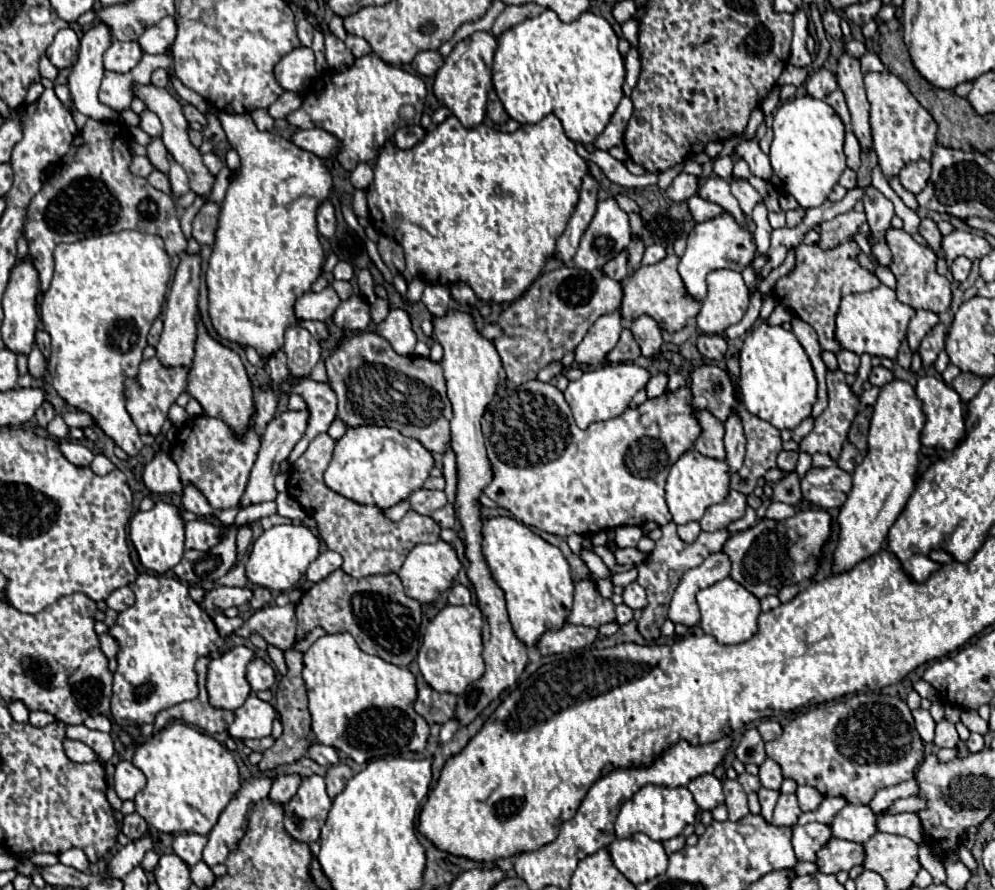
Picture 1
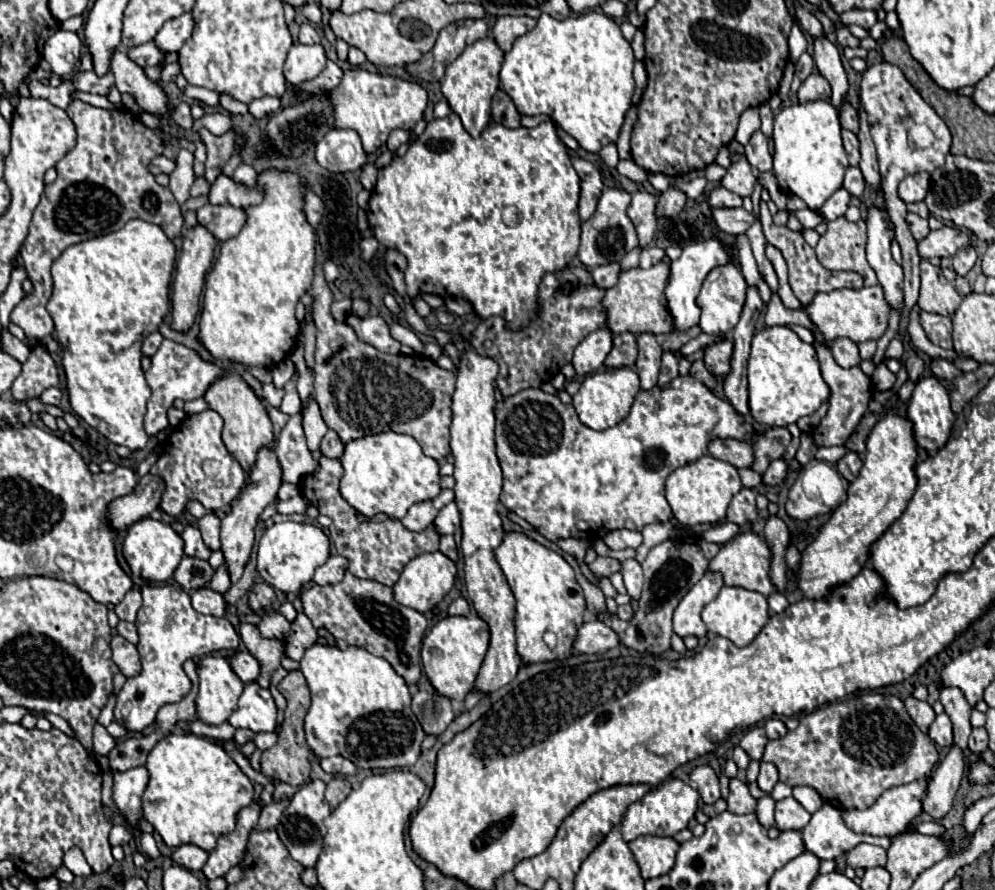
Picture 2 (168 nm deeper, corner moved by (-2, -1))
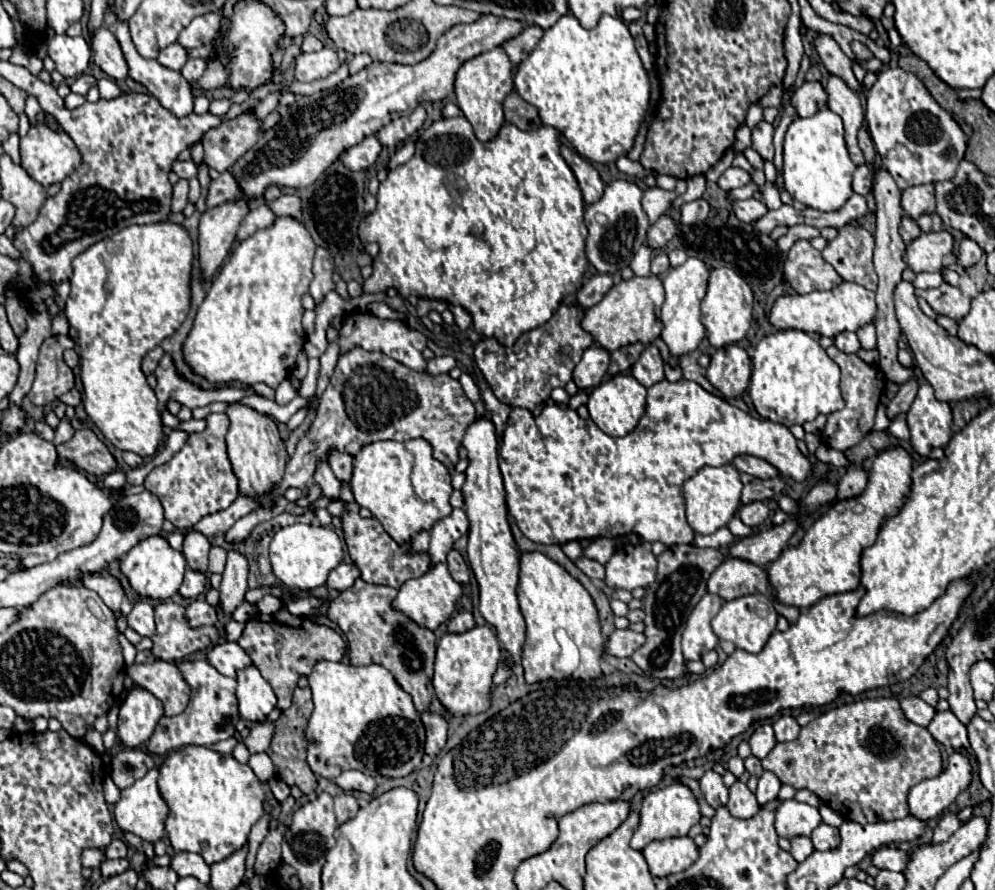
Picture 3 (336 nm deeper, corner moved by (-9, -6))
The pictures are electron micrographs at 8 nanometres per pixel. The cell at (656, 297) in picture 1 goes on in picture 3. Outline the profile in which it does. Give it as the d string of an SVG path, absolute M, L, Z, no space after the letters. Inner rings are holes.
M654 275L632 277L630 281L620 281L612 285L612 289L604 295L604 299L584 313L580 325L584 331L592 333L594 343L598 343L602 349L608 351L616 351L636 341L650 345L656 337L660 337L662 331L662 323L658 321L662 303L664 303L664 287L658 277Z

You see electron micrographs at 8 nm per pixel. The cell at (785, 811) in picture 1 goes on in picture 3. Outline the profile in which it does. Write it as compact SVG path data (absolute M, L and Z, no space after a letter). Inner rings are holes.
M794 799L782 801L780 809L776 811L776 833L786 839L798 835L810 835L820 823L822 817L816 807L798 803Z

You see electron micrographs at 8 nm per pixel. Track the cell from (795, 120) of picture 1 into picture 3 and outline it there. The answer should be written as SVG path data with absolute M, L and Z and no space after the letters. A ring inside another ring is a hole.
M822 109L816 115L802 119L796 117L784 139L784 187L786 191L806 207L818 211L836 211L848 197L852 197L852 173L856 165L852 163L846 143L840 115L830 109Z

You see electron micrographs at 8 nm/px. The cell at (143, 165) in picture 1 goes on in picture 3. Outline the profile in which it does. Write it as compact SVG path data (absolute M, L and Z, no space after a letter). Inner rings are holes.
M188 159L188 161L174 161L174 167L172 169L182 179L192 179L192 177L198 175L198 167L196 167L196 163L192 159Z

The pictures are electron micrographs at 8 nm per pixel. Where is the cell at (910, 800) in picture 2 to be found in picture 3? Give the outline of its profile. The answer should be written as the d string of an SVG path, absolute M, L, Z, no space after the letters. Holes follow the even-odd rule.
M958 751L952 753L948 757L946 769L938 777L924 779L910 791L908 795L910 815L916 815L918 819L924 821L938 817L942 811L948 809L950 803L954 803L958 793L964 791L970 783L972 783L970 759Z

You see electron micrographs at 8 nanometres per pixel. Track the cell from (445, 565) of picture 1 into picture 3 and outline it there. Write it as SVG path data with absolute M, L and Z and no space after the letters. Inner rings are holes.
M438 563L434 569L430 569L422 577L406 581L398 591L398 597L392 601L392 607L396 611L404 613L406 617L410 617L420 627L426 627L426 629L434 631L440 623L444 623L452 615L460 595L462 595L462 587L450 577L446 563Z

